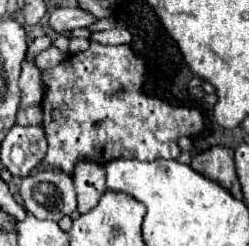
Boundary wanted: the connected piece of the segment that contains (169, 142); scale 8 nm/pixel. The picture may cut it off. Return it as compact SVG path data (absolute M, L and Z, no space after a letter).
M92 42L86 52L72 54L56 70L44 74L48 86L44 106L44 132L48 134L48 154L44 166L72 174L80 158L106 164L112 158L136 158L152 162L156 158L178 158L176 138L202 132L202 114L194 108L172 106L160 98L142 94L144 60L128 46L102 46Z

